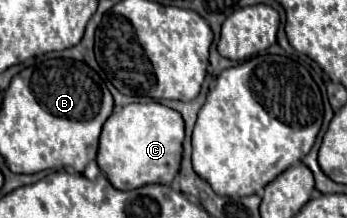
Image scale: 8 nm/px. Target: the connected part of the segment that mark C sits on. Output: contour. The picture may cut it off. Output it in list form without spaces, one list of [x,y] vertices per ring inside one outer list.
[[[158,102],[128,104],[116,110],[104,124],[96,162],[118,190],[136,190],[146,184],[170,184],[180,170],[184,142],[182,116]]]

